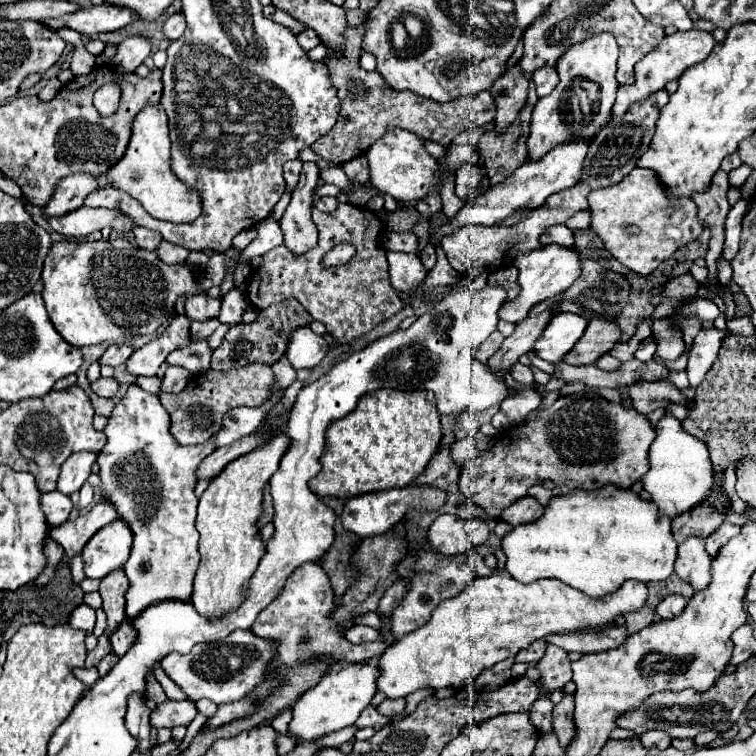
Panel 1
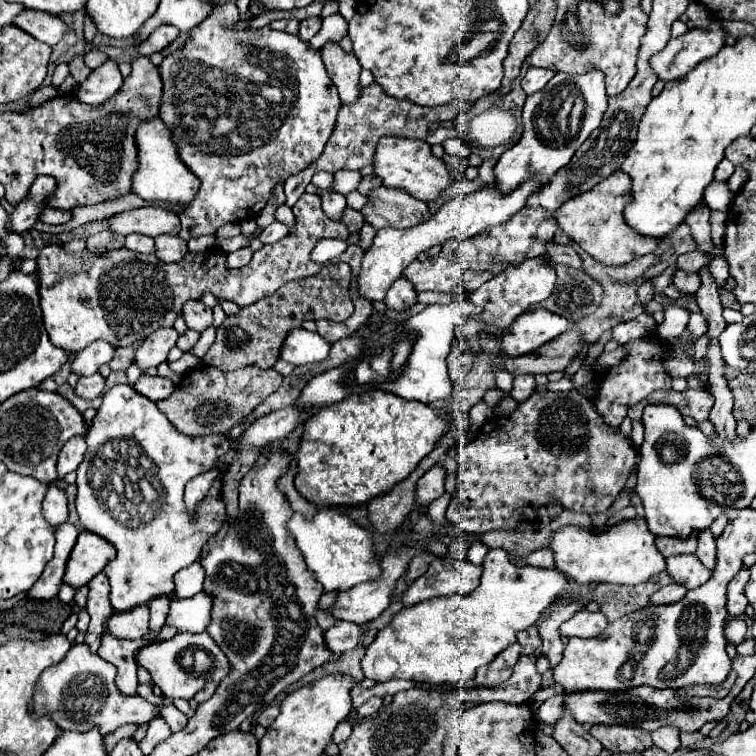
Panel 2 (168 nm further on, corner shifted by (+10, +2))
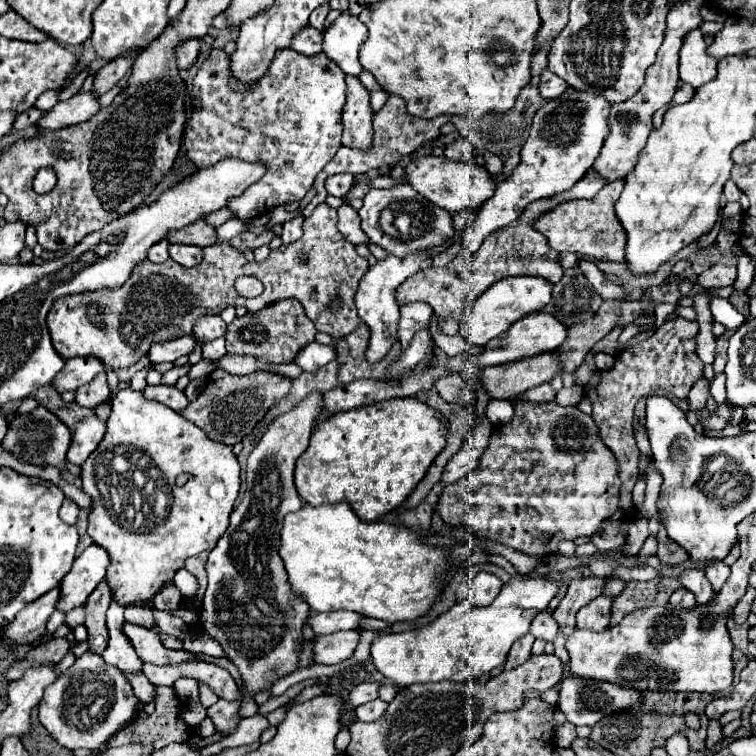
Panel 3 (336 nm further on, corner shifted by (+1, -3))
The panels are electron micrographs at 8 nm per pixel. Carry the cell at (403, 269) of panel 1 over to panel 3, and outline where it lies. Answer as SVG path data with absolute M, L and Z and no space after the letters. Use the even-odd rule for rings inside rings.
M402 303L400 305L400 321L398 321L398 339L402 349L406 349L414 337L414 333L432 321L432 307L428 303Z

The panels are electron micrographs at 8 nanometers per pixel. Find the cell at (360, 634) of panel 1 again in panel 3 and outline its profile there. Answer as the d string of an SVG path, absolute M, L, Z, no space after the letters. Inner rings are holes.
M338 631L330 635L318 635L314 643L314 663L336 665L346 661L360 641L360 631Z

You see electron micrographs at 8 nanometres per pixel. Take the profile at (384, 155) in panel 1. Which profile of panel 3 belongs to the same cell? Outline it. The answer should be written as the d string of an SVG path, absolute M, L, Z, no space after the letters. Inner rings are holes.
M426 155L412 159L406 167L406 181L428 201L446 209L448 213L462 211L462 209L478 209L490 195L494 195L496 185L492 185L490 173L480 165L466 165L460 161L450 161L446 157Z

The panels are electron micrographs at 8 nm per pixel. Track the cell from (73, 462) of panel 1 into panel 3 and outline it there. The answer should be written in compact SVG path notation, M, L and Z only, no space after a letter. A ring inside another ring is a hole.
M96 415L86 417L86 421L82 421L82 425L78 425L78 429L72 435L66 459L74 465L82 465L86 457L98 447L104 433L106 433L106 423L102 423Z

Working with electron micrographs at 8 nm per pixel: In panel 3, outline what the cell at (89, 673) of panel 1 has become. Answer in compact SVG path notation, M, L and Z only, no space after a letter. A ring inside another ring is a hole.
M86 651L52 685L44 689L40 719L48 733L66 749L102 749L138 713L140 701L122 671L110 667L100 655Z

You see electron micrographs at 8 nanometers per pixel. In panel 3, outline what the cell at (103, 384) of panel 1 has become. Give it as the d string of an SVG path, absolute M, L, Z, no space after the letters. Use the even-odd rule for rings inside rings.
M106 375L96 377L94 381L90 381L90 385L84 385L76 391L76 403L80 403L82 407L98 407L102 403L106 403L110 399L110 389L106 383Z

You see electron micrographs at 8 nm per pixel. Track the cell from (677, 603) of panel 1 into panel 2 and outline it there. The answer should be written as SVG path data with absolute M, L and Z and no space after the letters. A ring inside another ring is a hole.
M669 584L669 586L661 588L659 592L655 592L655 594L651 596L651 602L653 602L653 604L673 604L673 602L681 600L685 594L687 594L687 588L685 588L685 586Z

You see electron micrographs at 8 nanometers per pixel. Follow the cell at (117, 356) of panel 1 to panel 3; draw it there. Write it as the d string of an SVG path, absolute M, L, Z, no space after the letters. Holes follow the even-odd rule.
M74 357L74 359L68 359L62 373L58 373L58 377L54 379L54 387L60 393L74 391L82 385L88 385L98 373L106 373L106 371L108 367L96 357Z

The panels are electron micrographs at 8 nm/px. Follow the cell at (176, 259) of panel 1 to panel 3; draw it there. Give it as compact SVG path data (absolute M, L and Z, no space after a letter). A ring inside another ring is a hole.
M170 245L170 257L182 267L194 267L202 261L202 249L196 245Z

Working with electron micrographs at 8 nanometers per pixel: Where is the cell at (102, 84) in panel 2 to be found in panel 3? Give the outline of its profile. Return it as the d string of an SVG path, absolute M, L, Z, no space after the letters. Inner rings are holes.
M94 91L76 93L72 99L60 101L58 105L54 105L38 121L38 125L46 127L46 129L60 129L60 127L68 127L68 125L74 125L74 123L88 121L98 111L100 111L100 99Z

